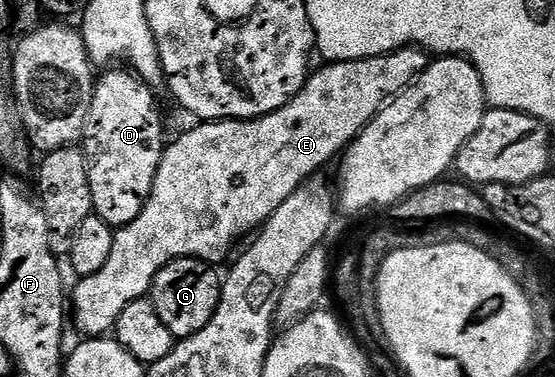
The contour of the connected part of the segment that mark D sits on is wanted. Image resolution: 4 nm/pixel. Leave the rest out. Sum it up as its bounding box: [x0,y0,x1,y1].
[82,69,165,229]

